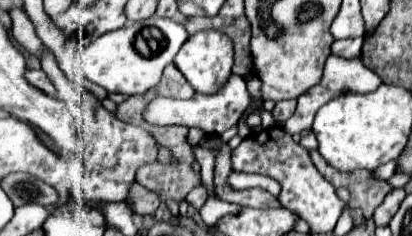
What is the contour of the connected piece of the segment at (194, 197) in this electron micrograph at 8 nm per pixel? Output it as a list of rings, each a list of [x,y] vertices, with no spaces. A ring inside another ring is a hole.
[[[201,183],[200,185],[198,185],[198,187],[190,191],[190,193],[186,197],[186,200],[188,201],[188,203],[199,210],[200,207],[202,207],[202,205],[204,205],[204,203],[206,202],[207,197],[208,193],[206,191],[206,188]]]

